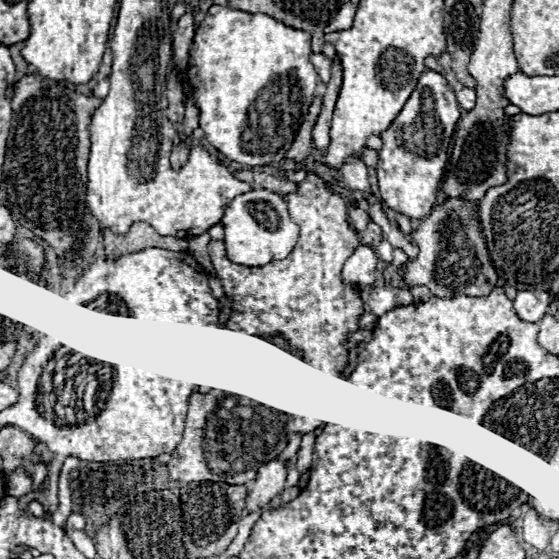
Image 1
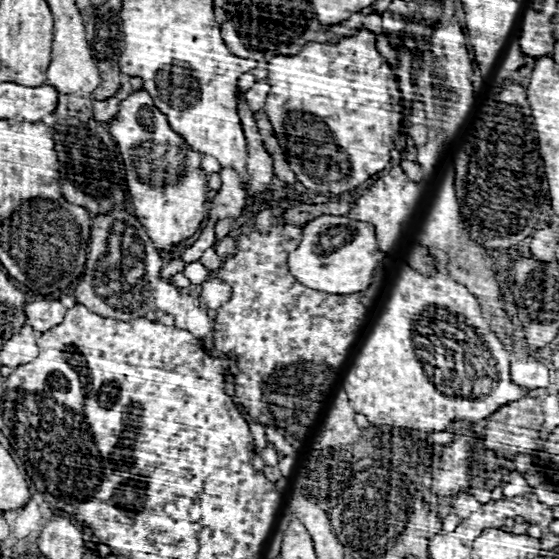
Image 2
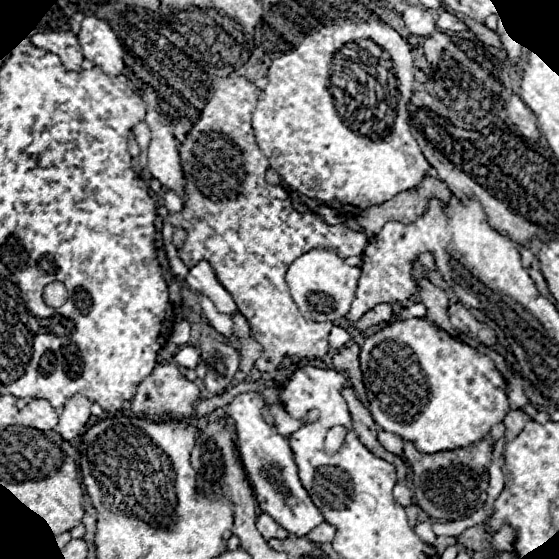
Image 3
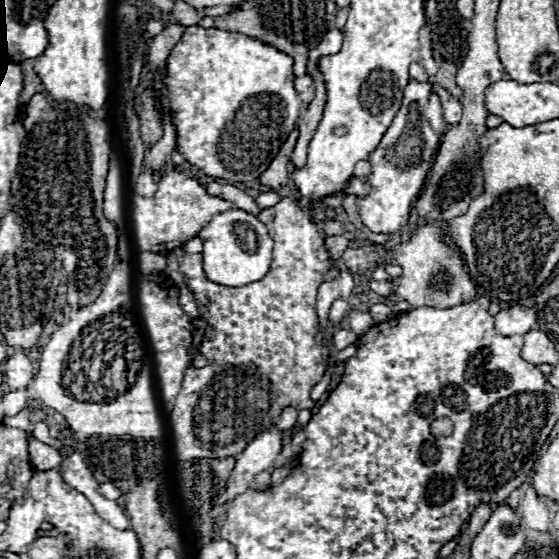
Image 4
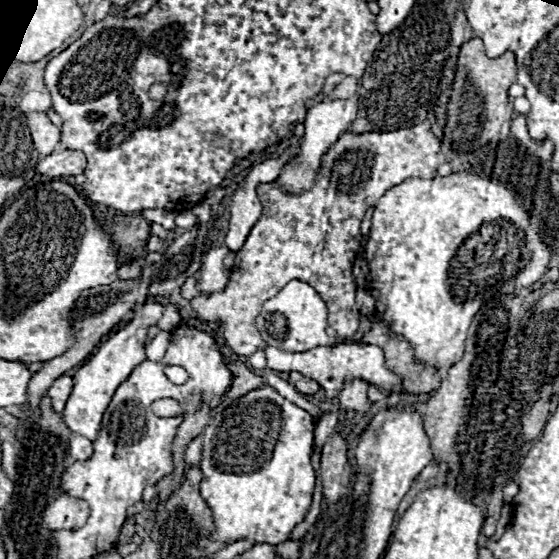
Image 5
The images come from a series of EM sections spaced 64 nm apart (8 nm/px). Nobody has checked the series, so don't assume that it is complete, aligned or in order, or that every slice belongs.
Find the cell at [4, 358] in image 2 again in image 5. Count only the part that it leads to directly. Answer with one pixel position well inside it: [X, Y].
[45, 134]

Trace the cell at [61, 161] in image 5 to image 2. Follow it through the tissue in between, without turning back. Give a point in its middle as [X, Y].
[42, 316]

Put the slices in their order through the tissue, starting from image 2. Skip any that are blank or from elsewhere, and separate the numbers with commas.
2, 1, 4, 3, 5

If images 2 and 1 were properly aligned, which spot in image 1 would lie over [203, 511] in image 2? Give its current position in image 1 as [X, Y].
[359, 528]

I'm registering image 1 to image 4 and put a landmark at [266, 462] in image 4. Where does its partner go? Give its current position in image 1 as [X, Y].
[274, 485]

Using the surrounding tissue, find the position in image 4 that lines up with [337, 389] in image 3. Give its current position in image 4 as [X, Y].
[302, 163]

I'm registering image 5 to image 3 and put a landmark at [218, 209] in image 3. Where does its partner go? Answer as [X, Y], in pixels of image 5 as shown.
[311, 191]

